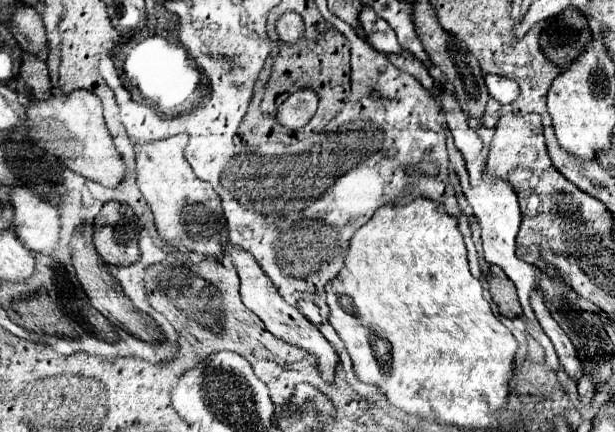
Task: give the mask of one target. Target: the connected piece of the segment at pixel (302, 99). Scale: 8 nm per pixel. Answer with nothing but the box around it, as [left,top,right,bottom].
[275,89,315,129]

